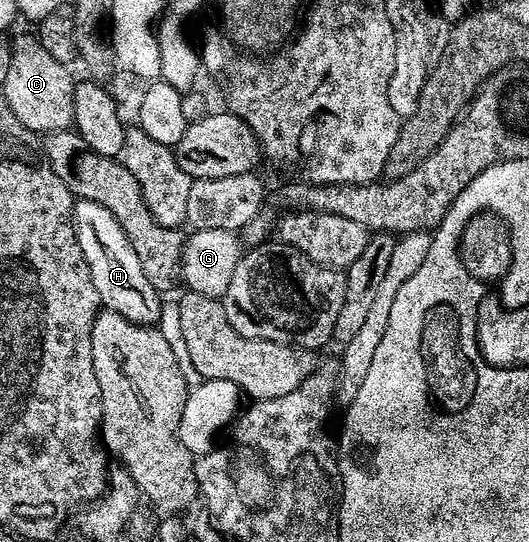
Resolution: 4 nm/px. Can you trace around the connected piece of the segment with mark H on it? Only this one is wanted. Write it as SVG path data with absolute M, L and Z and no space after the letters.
M76 200L72 205L72 225L101 305L135 324L159 325L161 293L146 282L146 274L142 274L142 266L138 263L138 254L134 254L134 246L130 246L126 234L122 234L118 218L114 218L106 206L98 206L98 202Z

